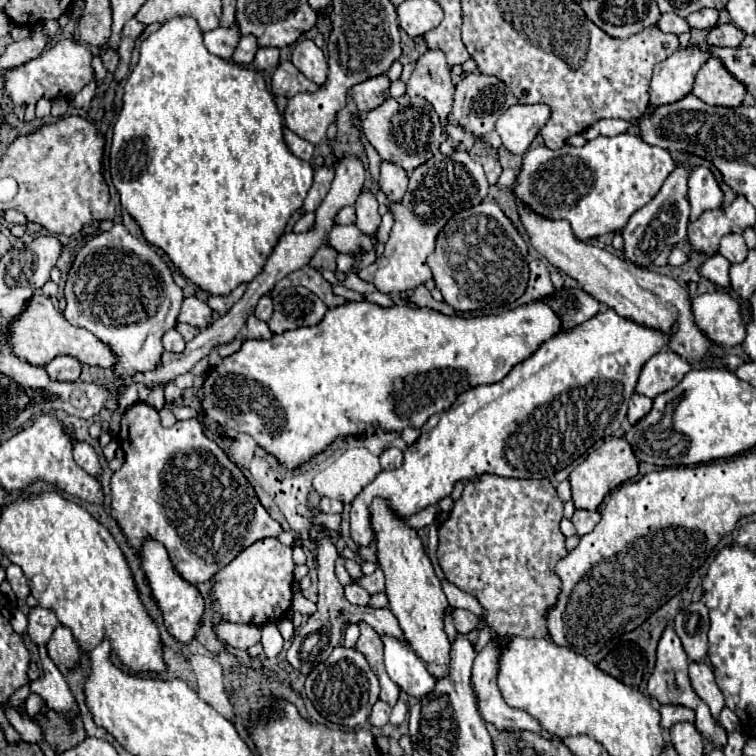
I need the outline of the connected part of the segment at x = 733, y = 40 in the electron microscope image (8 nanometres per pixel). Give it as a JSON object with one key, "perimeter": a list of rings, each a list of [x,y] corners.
{"perimeter":[[[732,23],[718,25],[710,29],[710,35],[708,35],[708,43],[718,45],[718,47],[738,47],[742,39],[744,39],[744,31],[734,27]]]}

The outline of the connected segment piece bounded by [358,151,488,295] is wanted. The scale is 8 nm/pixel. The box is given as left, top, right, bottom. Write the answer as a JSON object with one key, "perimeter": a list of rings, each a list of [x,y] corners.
{"perimeter":[[[454,151],[450,155],[434,155],[424,165],[416,167],[410,175],[408,191],[402,199],[402,203],[392,205],[386,195],[378,189],[376,193],[378,203],[386,203],[388,209],[394,213],[394,227],[390,233],[390,239],[386,241],[386,251],[380,255],[372,265],[358,271],[358,277],[376,285],[380,293],[394,295],[394,293],[406,293],[420,285],[424,285],[428,279],[432,279],[432,271],[426,265],[426,257],[434,249],[434,239],[438,231],[446,225],[446,221],[472,205],[478,205],[488,195],[488,183],[482,171],[482,165],[476,165],[468,153]]]}

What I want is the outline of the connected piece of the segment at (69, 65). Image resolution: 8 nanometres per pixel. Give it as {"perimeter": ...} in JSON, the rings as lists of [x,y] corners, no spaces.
{"perimeter":[[[60,39],[52,45],[48,45],[42,55],[36,59],[30,59],[2,75],[4,83],[4,93],[10,97],[10,101],[16,107],[28,107],[36,105],[40,99],[70,99],[76,93],[82,91],[92,79],[94,79],[94,69],[92,69],[92,51],[74,39]]]}

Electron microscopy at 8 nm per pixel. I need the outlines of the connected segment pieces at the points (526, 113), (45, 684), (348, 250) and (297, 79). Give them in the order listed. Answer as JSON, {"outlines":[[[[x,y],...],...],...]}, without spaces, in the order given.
{"outlines":[[[[544,103],[514,105],[496,123],[502,145],[512,153],[524,153],[540,129],[548,123],[550,109]]],[[[44,645],[38,647],[38,655],[40,655],[40,665],[42,665],[42,679],[37,679],[30,683],[30,691],[38,693],[46,705],[58,713],[64,715],[74,715],[78,713],[76,701],[68,689],[68,683],[64,679],[64,675],[58,671],[56,663],[48,657],[48,651]]],[[[334,225],[332,231],[328,233],[328,243],[346,255],[352,255],[354,249],[360,245],[364,247],[364,251],[370,251],[370,237],[366,237],[364,233],[354,233],[354,225]]],[[[290,61],[280,63],[274,77],[272,77],[272,93],[274,95],[282,95],[286,99],[292,99],[296,93],[312,93],[316,91],[318,85],[308,81]]]]}

